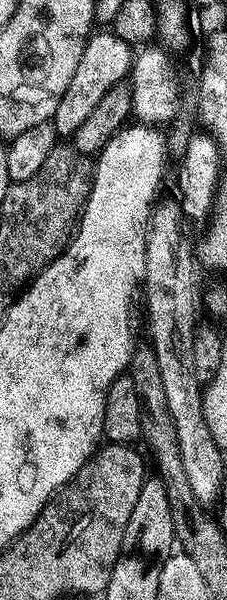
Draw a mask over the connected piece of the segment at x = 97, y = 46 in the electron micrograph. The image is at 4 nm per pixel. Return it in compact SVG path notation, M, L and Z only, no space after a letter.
M109 30L100 31L91 34L84 54L80 56L80 65L76 65L76 73L72 73L72 81L68 81L68 89L64 89L64 97L60 97L60 105L56 105L52 124L58 137L64 137L64 135L72 137L91 116L92 109L100 105L100 97L104 97L104 93L112 89L112 85L123 82L131 74L131 44L120 41L117 35Z

